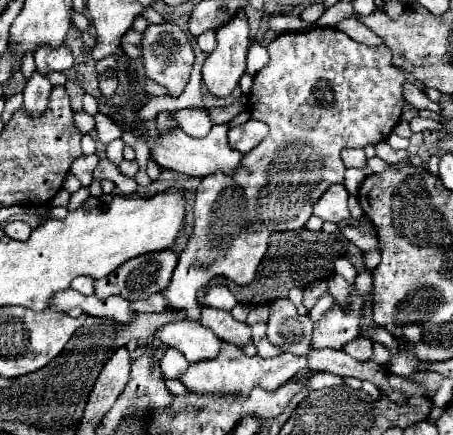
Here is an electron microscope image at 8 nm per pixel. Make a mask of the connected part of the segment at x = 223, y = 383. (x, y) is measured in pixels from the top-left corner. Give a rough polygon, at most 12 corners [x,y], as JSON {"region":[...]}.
{"region":[[221,354],[179,374],[197,394],[273,390],[307,370],[305,356]]}

